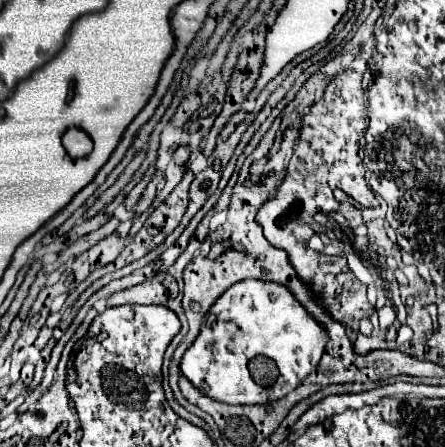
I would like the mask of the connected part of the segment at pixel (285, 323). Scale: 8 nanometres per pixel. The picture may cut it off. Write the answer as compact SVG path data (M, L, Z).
M243 279L235 283L231 289L227 289L213 303L211 313L215 315L215 323L207 329L201 329L193 345L185 351L181 359L181 373L197 389L201 389L203 395L221 403L255 405L255 403L271 403L285 397L303 381L307 373L311 373L317 367L329 339L327 331L323 331L323 327L315 323L315 317L307 315L307 309L281 283Z

